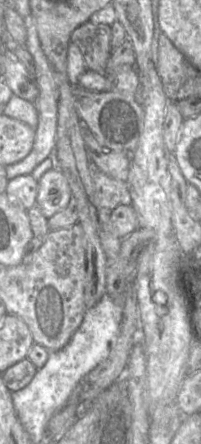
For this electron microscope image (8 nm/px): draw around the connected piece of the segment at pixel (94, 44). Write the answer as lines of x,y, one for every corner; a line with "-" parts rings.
88,21
73,31
70,42
79,48
89,71
106,74
107,62
113,51
110,26

